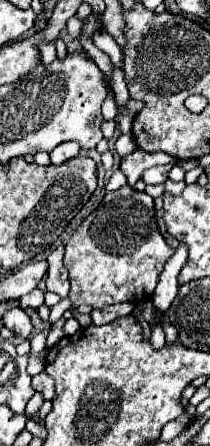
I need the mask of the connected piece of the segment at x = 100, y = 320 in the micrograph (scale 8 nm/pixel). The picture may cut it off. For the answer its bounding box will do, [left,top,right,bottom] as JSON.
[91,302,135,326]

